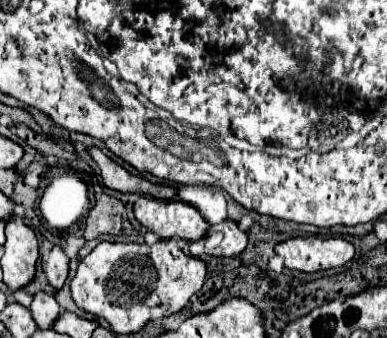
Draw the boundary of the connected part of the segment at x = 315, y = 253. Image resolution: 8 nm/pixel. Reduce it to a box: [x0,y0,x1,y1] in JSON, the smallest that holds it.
[276,237,356,273]

